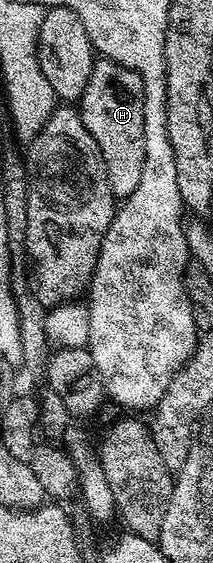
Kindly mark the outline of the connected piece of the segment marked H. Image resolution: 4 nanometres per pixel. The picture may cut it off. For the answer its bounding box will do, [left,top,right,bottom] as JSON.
[77,58,145,199]

